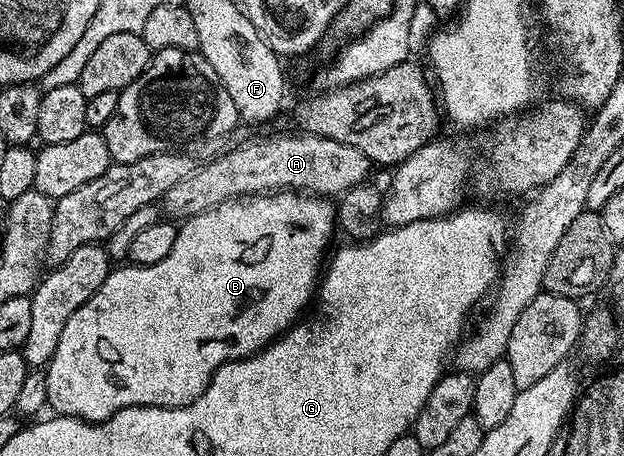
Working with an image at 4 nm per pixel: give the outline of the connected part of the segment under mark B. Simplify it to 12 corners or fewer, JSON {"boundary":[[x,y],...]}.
{"boundary":[[234,197],[64,323],[49,408],[176,409],[295,324],[336,205]]}

